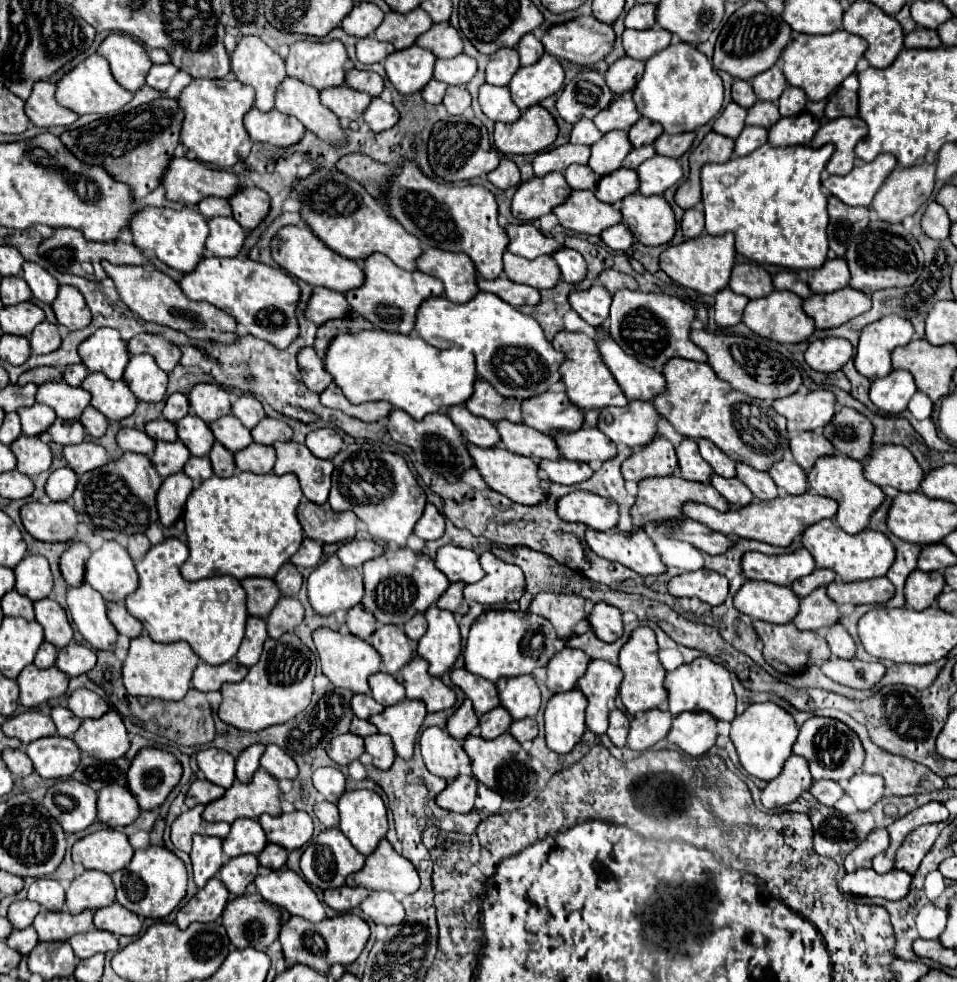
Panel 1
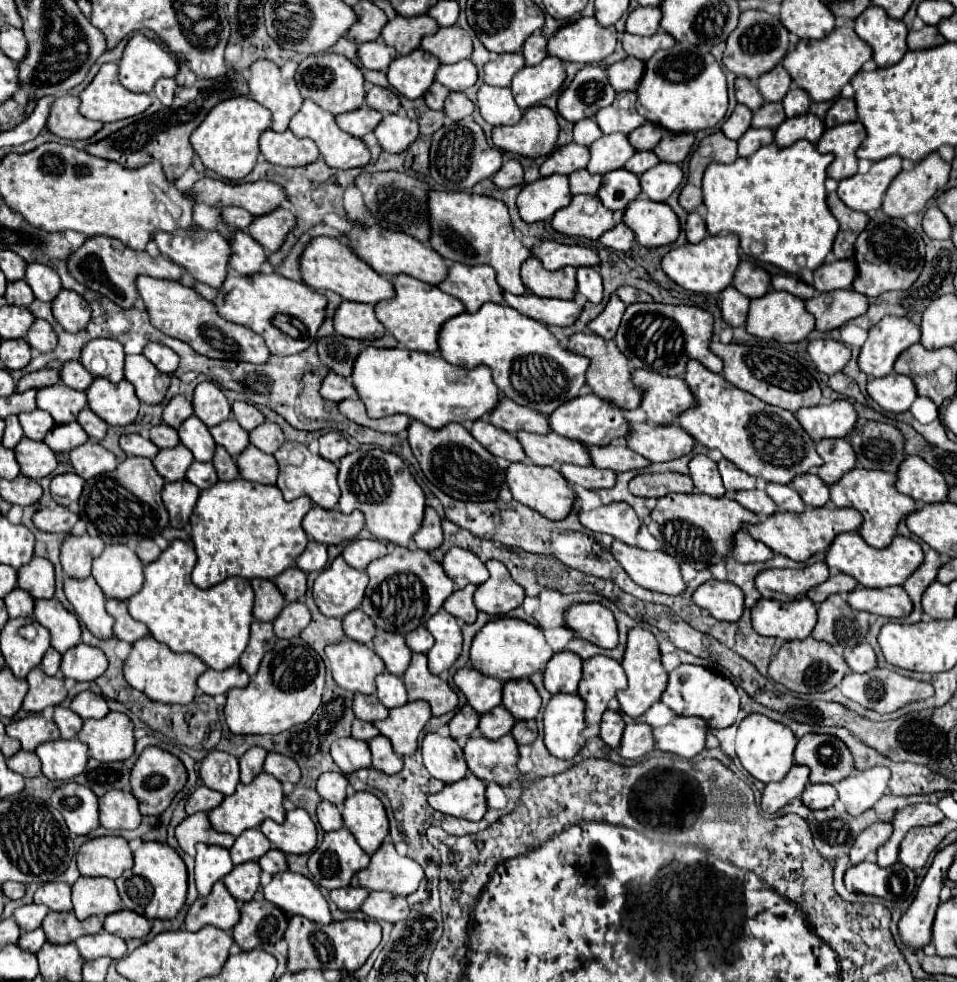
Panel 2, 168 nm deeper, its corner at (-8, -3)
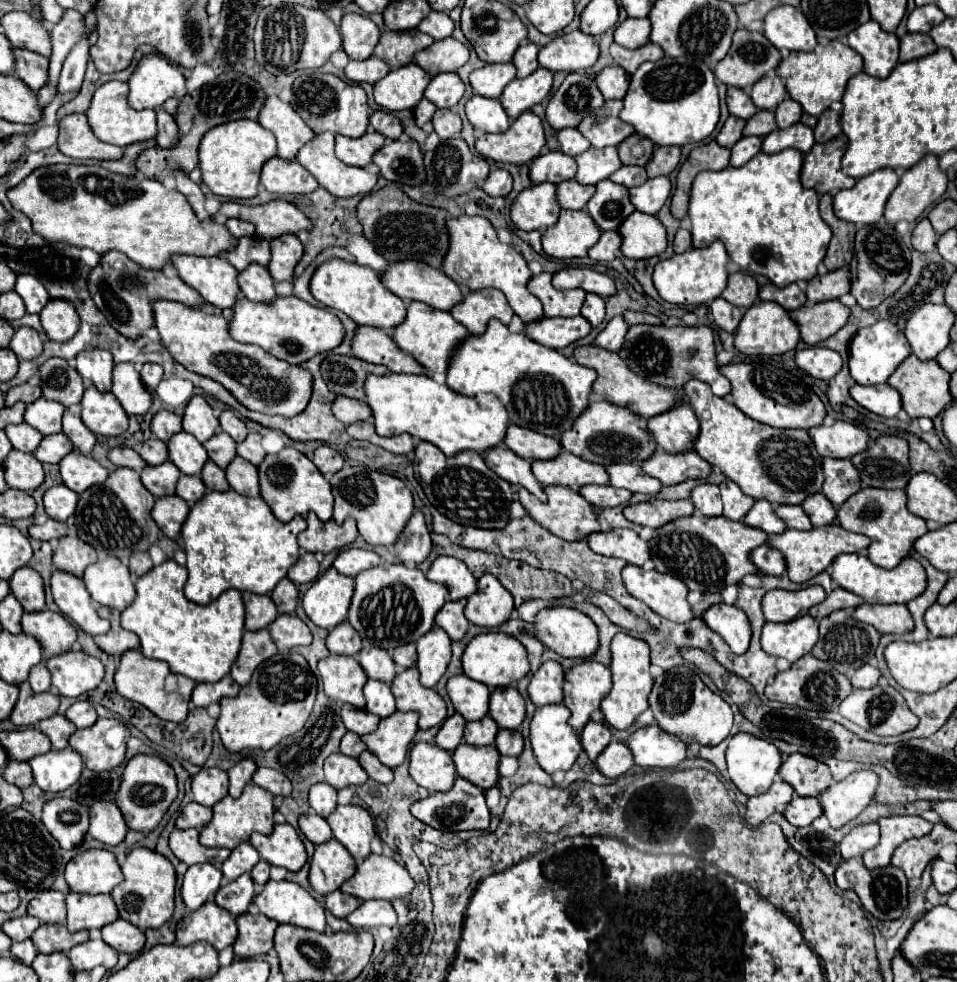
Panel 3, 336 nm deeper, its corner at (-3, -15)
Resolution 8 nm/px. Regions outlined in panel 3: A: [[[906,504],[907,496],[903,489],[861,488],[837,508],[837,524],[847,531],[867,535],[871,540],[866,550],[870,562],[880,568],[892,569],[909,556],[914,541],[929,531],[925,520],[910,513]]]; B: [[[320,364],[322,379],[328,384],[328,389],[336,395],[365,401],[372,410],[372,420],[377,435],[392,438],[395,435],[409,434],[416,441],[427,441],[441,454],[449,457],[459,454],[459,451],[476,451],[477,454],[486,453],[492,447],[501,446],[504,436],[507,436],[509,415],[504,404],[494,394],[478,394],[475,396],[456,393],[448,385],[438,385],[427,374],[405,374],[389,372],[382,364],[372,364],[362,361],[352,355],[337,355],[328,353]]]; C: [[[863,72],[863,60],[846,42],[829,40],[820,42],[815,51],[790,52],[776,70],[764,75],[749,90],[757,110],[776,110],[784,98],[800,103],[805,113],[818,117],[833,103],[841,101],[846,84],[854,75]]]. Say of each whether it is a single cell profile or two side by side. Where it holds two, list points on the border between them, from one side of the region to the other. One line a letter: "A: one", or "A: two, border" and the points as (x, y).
A: one
B: two, border (389, 372), (384, 374), (369, 373), (366, 376), (362, 386), (365, 400)
C: two, border (774, 71), (783, 83), (788, 96)

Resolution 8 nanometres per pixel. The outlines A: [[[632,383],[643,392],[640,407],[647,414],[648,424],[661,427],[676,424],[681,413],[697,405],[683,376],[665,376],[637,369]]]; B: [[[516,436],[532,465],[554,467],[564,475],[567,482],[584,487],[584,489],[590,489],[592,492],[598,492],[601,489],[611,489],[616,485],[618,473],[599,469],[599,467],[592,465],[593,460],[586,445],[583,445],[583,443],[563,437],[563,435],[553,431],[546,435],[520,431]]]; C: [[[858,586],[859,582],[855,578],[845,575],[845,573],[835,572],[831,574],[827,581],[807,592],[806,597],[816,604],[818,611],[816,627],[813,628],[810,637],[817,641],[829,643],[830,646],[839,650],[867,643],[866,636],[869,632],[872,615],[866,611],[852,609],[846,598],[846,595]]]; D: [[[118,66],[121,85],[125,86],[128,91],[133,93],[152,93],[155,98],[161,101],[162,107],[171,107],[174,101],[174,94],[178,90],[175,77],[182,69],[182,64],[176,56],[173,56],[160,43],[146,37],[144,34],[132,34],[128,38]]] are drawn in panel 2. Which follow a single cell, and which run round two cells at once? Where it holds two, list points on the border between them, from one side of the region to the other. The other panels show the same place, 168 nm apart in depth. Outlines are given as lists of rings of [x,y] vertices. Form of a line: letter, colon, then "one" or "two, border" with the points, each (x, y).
A: one
B: two, border (591, 464), (581, 466), (564, 463), (557, 468)
C: two, border (845, 595), (843, 593), (831, 594), (816, 605)
D: two, border (174, 78), (160, 78), (153, 85), (151, 92)

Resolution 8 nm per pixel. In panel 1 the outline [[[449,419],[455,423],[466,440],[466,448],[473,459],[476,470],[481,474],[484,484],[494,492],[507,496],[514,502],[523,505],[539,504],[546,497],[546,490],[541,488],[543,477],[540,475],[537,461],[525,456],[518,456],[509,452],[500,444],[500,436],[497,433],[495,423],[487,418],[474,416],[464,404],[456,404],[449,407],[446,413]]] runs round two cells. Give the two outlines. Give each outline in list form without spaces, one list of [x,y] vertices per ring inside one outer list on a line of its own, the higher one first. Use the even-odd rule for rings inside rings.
[[[465,403],[449,407],[446,415],[455,423],[456,428],[461,431],[466,443],[484,448],[492,448],[500,444],[500,436],[497,433],[495,423],[490,422],[487,418],[474,416],[465,407]]]
[[[466,443],[466,448],[473,459],[475,469],[481,474],[484,484],[494,492],[523,505],[539,504],[546,497],[546,490],[541,488],[543,477],[540,475],[537,461],[534,459],[513,454],[501,444],[492,448],[484,448]]]

